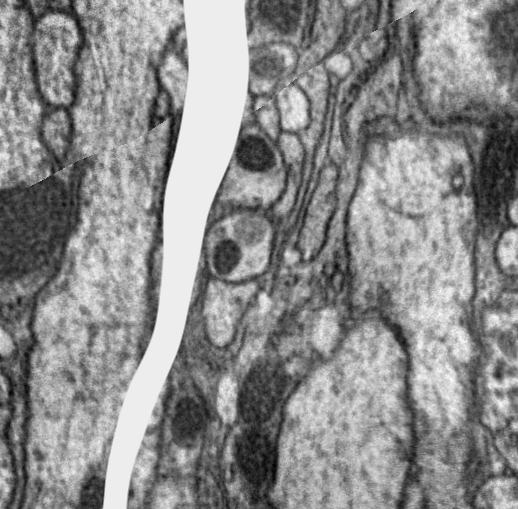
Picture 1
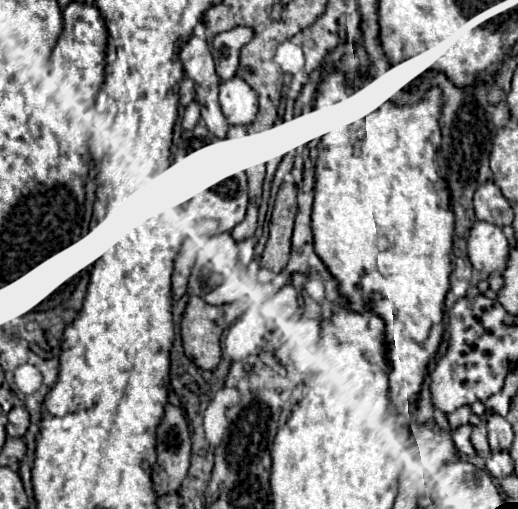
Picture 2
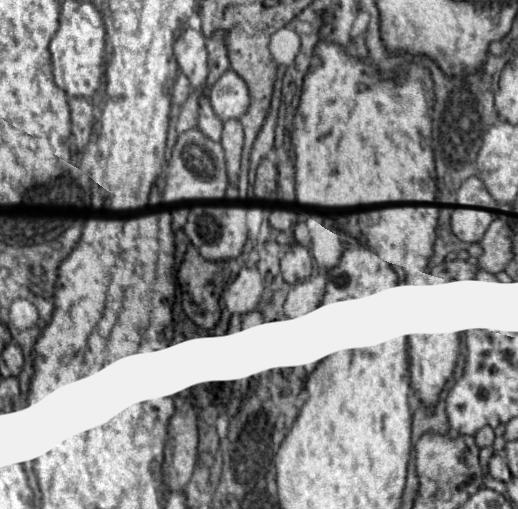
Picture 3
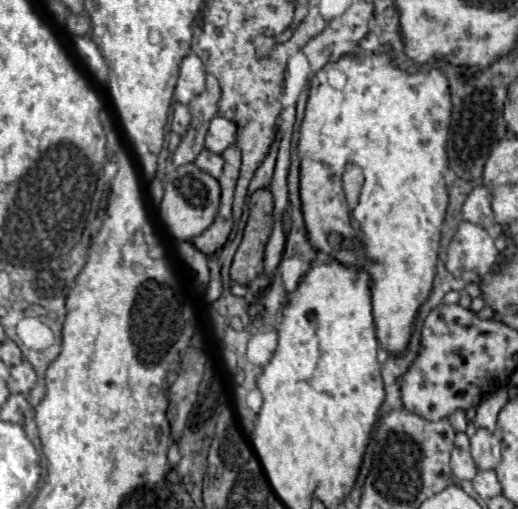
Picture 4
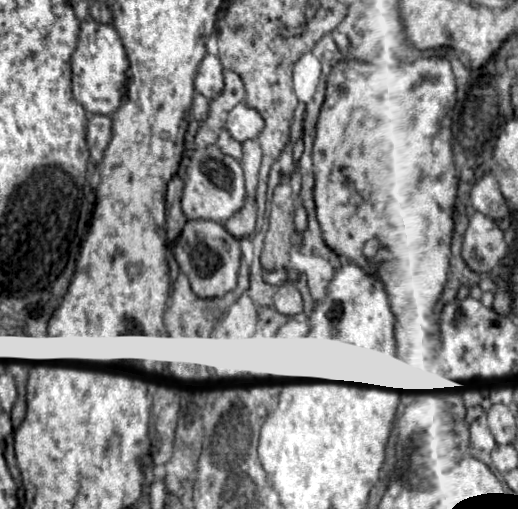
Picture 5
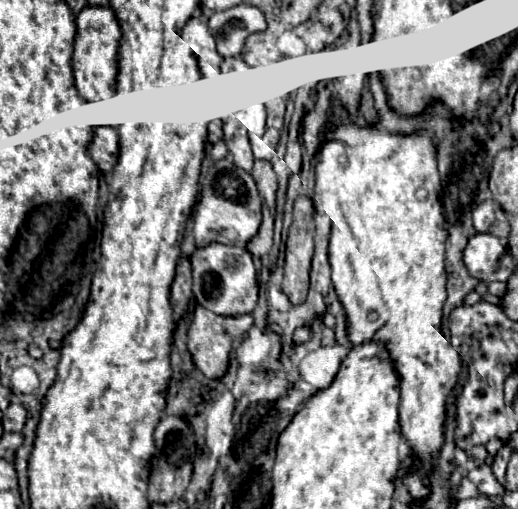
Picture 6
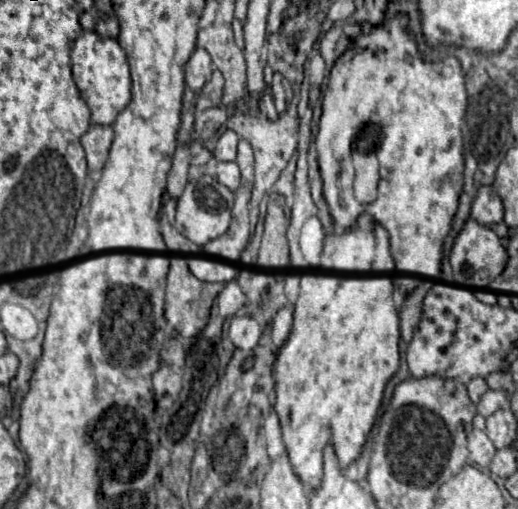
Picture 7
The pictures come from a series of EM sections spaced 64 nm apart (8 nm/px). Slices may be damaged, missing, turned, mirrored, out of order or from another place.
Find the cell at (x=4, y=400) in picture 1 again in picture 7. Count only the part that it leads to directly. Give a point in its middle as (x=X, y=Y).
(x=5, y=369)

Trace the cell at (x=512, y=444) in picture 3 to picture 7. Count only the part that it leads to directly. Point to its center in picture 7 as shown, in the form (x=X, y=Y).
(x=502, y=425)

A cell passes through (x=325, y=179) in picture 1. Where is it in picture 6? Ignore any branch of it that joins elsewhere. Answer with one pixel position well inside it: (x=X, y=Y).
(x=300, y=243)

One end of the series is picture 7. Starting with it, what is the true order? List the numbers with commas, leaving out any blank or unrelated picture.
7, 4, 5, 3, 2, 6, 1

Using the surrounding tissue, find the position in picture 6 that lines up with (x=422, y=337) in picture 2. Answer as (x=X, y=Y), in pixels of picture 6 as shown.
(x=437, y=365)

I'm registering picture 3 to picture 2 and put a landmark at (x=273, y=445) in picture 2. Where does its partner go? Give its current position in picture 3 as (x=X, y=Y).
(x=281, y=448)

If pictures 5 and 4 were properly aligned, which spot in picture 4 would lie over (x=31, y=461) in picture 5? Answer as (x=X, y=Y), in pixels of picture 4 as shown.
(x=51, y=434)

